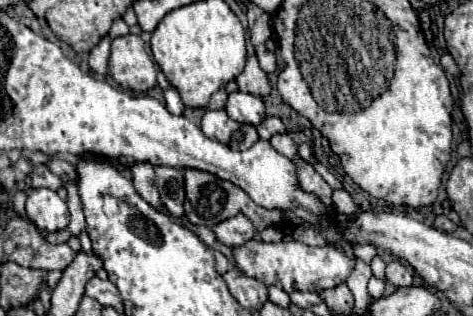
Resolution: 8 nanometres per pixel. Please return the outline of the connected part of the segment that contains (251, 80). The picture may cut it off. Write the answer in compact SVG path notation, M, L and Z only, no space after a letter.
M255 54L247 58L245 70L235 80L237 80L241 92L249 92L249 94L255 94L255 96L267 96L271 92L267 74L259 68L259 62L257 62Z

